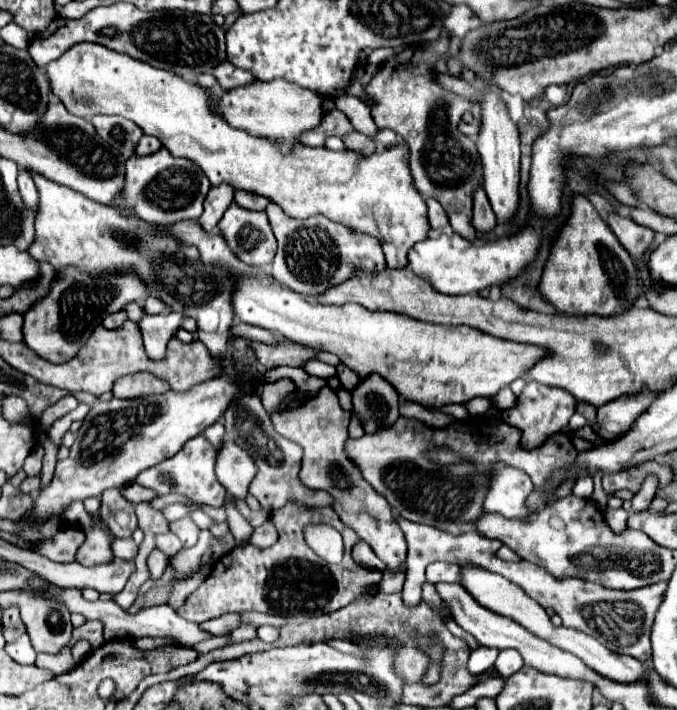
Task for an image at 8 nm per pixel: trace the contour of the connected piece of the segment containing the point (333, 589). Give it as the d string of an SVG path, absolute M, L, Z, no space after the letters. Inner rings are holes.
M288 503L272 513L274 527L278 529L278 541L268 549L256 549L250 545L238 545L224 557L216 561L206 581L188 597L186 605L178 609L178 613L192 621L202 623L224 613L238 613L238 611L260 611L268 615L280 617L318 617L332 613L340 607L352 603L360 593L364 593L366 585L380 583L382 573L374 569L366 569L354 563L350 551L360 541L358 535L342 525L338 515L330 507L304 507L300 503ZM308 523L328 523L336 527L344 537L344 559L338 565L328 565L322 561L304 541L302 529Z

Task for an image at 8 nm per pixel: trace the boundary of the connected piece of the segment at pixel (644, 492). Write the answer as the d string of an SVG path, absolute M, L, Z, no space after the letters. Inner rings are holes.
M653 474L648 475L640 491L631 500L632 509L636 512L646 510L650 506L657 489L657 477Z

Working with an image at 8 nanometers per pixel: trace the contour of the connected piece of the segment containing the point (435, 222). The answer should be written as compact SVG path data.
M426 199L426 205L428 205L430 227L432 229L444 229L444 227L448 227L448 217L446 217L444 209L438 205L438 201L436 199Z

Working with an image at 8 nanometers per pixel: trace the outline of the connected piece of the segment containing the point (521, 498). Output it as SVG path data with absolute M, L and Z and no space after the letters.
M498 463L494 467L494 479L490 479L490 491L486 493L482 509L486 513L500 513L506 519L526 517L526 497L534 491L530 477L524 471Z

